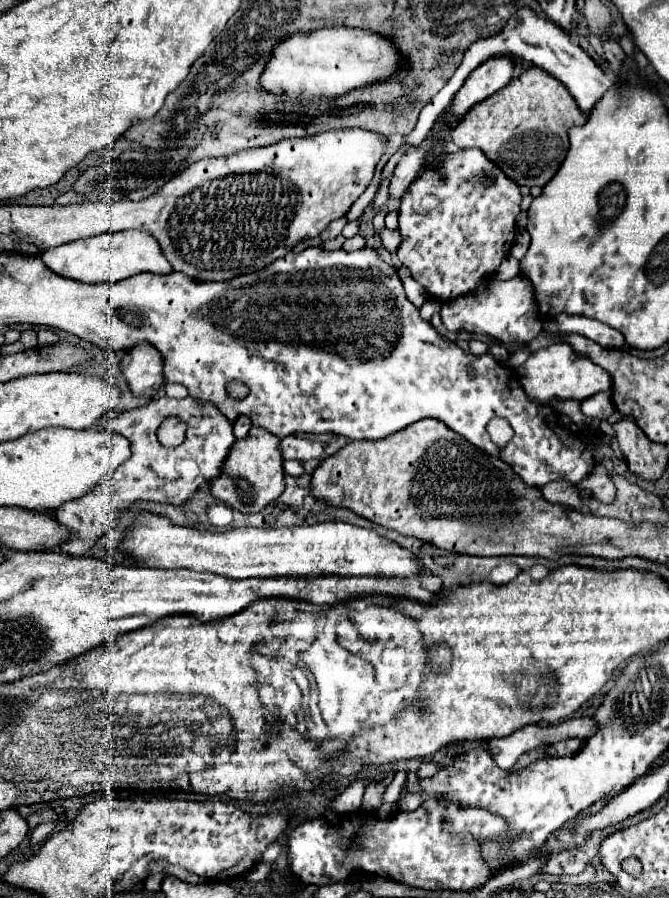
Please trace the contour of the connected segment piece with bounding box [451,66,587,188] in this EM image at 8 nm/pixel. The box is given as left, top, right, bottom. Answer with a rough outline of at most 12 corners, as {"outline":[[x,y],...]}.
{"outline":[[539,66],[451,130],[519,186],[545,186],[587,116]]}

